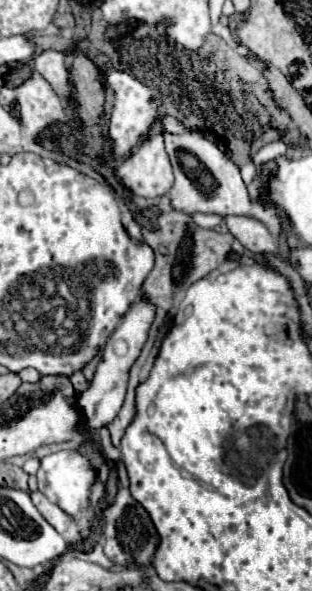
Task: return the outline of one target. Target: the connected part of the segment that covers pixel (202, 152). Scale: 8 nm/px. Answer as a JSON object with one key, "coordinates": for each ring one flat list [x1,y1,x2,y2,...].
{"coordinates":[[163,116,163,136,165,136,165,148,167,154,171,158,171,166,173,166,173,174,175,174,175,182,173,188,169,190,169,200,171,206,175,210,181,210,185,214,217,214,217,216,251,216,259,222,263,222,267,226,267,230,279,238,283,228,281,228,281,220,275,212,275,206,257,198,251,200,247,186,241,178,239,166,229,158,226,152,221,150,217,144,209,142,201,132,191,132,185,126,181,126,179,120,171,118,171,116]]}

